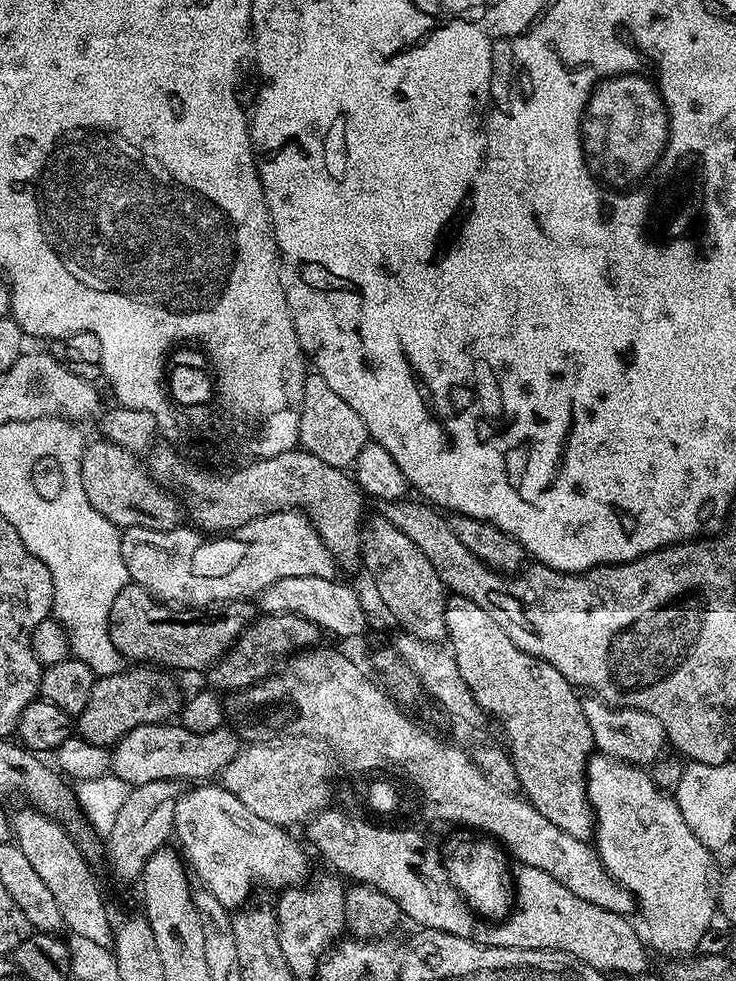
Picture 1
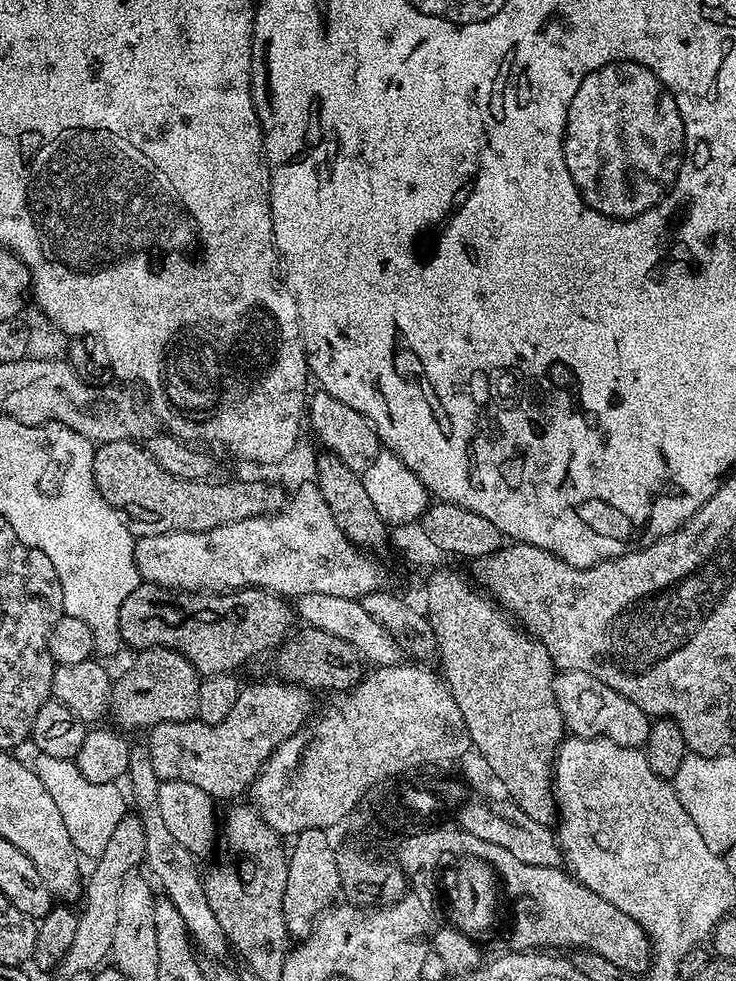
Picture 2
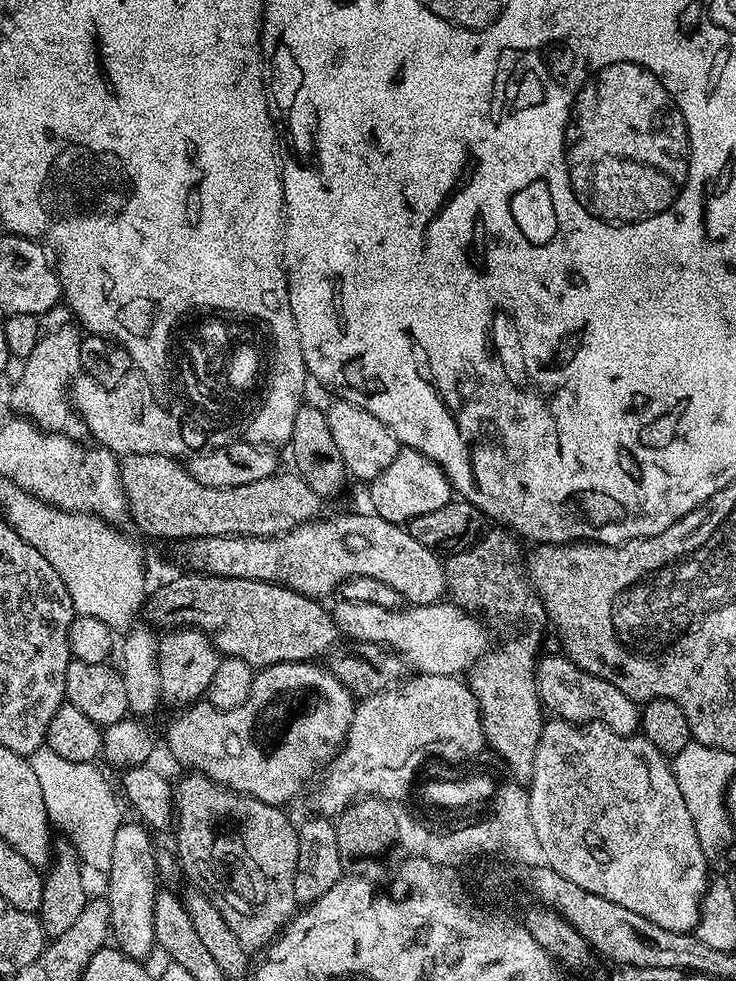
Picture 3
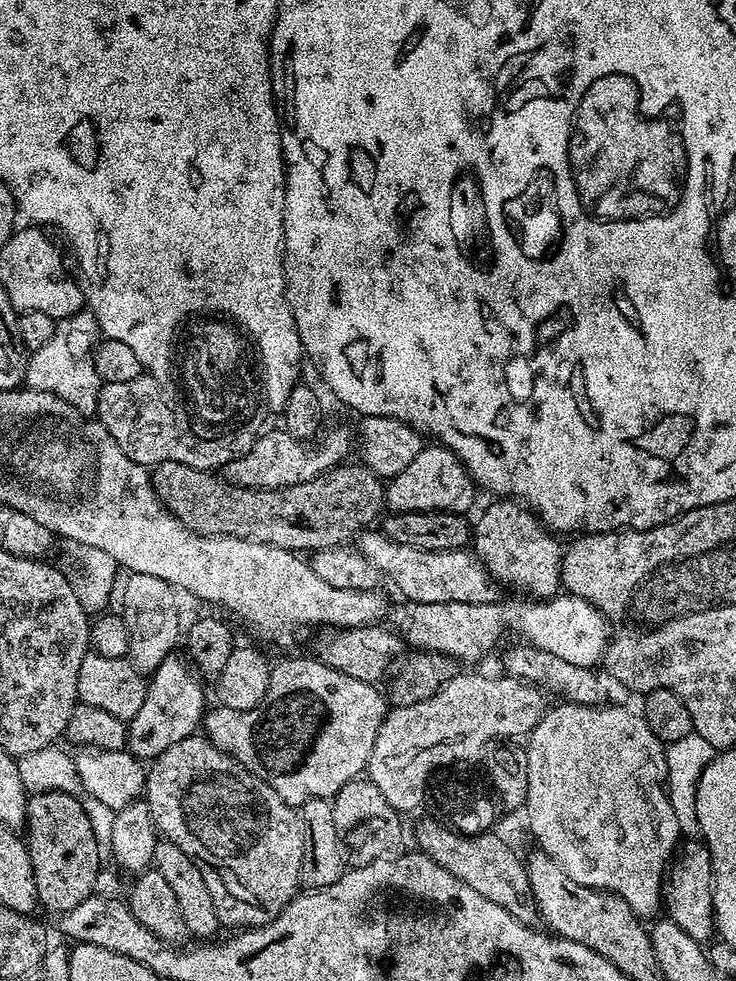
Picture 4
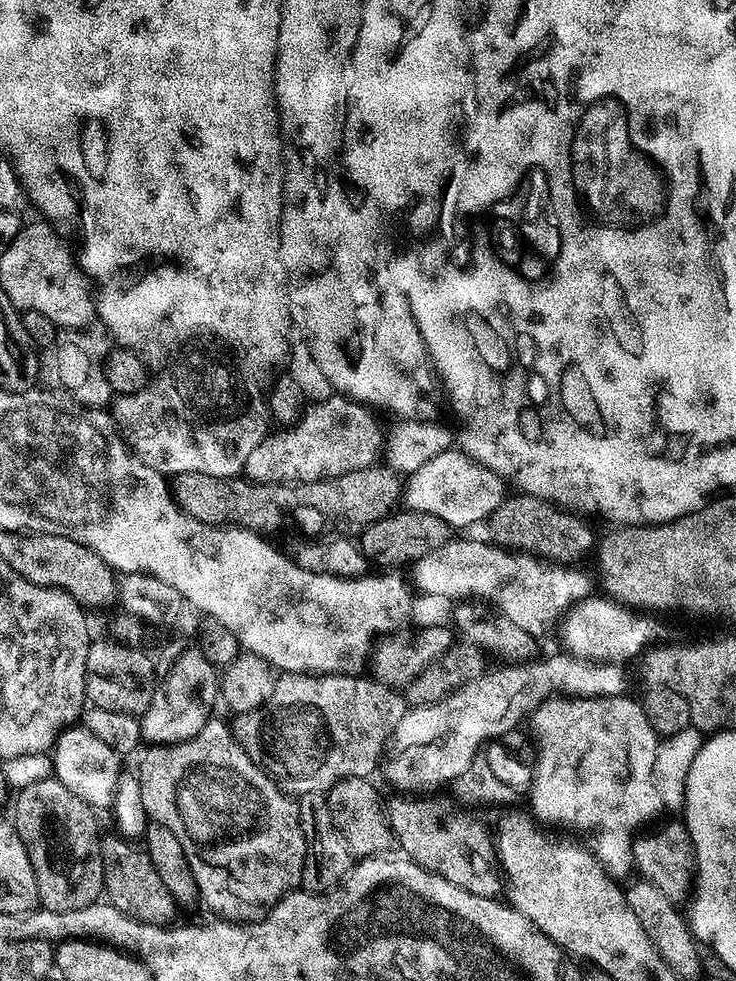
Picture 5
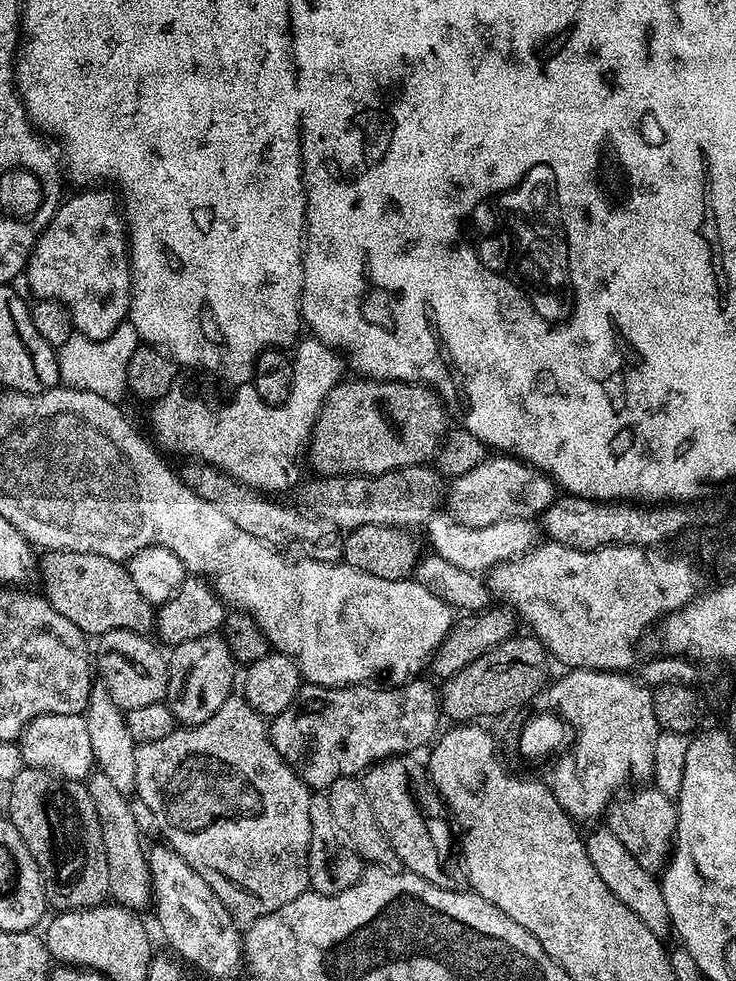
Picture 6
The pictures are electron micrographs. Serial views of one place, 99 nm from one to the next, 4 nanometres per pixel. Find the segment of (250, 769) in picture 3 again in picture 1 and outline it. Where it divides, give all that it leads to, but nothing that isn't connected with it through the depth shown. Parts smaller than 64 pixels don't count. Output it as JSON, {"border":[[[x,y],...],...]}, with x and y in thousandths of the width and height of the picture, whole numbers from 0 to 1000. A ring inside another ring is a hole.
{"border":[[[242,736],[194,738],[177,744],[177,748],[166,751],[151,764],[149,787],[162,798],[175,801],[216,795],[283,797],[303,788],[304,783],[321,772],[327,761],[327,751],[310,740],[291,744],[285,748],[264,748]]]}

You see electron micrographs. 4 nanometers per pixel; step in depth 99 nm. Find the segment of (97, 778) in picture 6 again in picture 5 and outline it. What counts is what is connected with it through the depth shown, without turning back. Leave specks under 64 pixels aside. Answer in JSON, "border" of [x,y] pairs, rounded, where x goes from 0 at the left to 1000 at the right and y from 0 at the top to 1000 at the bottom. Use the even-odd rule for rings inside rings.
{"border":[[[143,851],[136,858],[139,883],[141,884],[141,909],[145,920],[155,923],[185,938],[228,940],[239,930],[242,917],[226,907],[226,902],[215,895],[204,875],[189,859],[167,851]]]}

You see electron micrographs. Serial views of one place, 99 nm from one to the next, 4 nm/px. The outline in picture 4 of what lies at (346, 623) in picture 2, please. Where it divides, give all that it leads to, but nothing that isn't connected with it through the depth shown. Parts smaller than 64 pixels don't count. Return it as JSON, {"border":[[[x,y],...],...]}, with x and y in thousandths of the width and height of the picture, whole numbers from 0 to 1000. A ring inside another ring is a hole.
{"border":[[[757,606],[749,612],[711,611],[697,616],[542,614],[533,620],[530,636],[550,657],[572,665],[614,669],[622,675],[632,673],[636,679],[666,668],[689,644],[697,644],[711,655],[742,663],[780,679],[808,682],[817,676],[821,660],[829,651],[829,637],[806,616],[776,606]]]}

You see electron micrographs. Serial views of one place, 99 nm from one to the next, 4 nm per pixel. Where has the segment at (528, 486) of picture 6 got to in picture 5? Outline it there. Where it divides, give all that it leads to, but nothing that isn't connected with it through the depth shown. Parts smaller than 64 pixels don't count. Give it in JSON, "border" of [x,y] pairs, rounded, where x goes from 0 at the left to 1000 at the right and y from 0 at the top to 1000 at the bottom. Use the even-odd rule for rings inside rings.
{"border":[[[610,459],[557,482],[546,502],[546,510],[558,521],[590,524],[590,528],[601,528],[610,539],[620,540],[636,538],[651,530],[662,531],[688,509],[685,493],[688,494],[686,486],[677,484],[662,474],[640,469],[632,461]]]}

